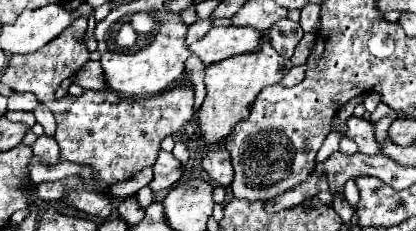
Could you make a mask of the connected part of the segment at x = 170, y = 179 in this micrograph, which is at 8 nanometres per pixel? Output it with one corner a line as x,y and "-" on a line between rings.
160,151
158,159
156,159
154,167
152,167
152,171
154,171
154,177
152,177
152,181
150,181
148,187
154,193
170,189
182,177
182,165
180,165
180,161
174,159
174,155
166,153
166,151

